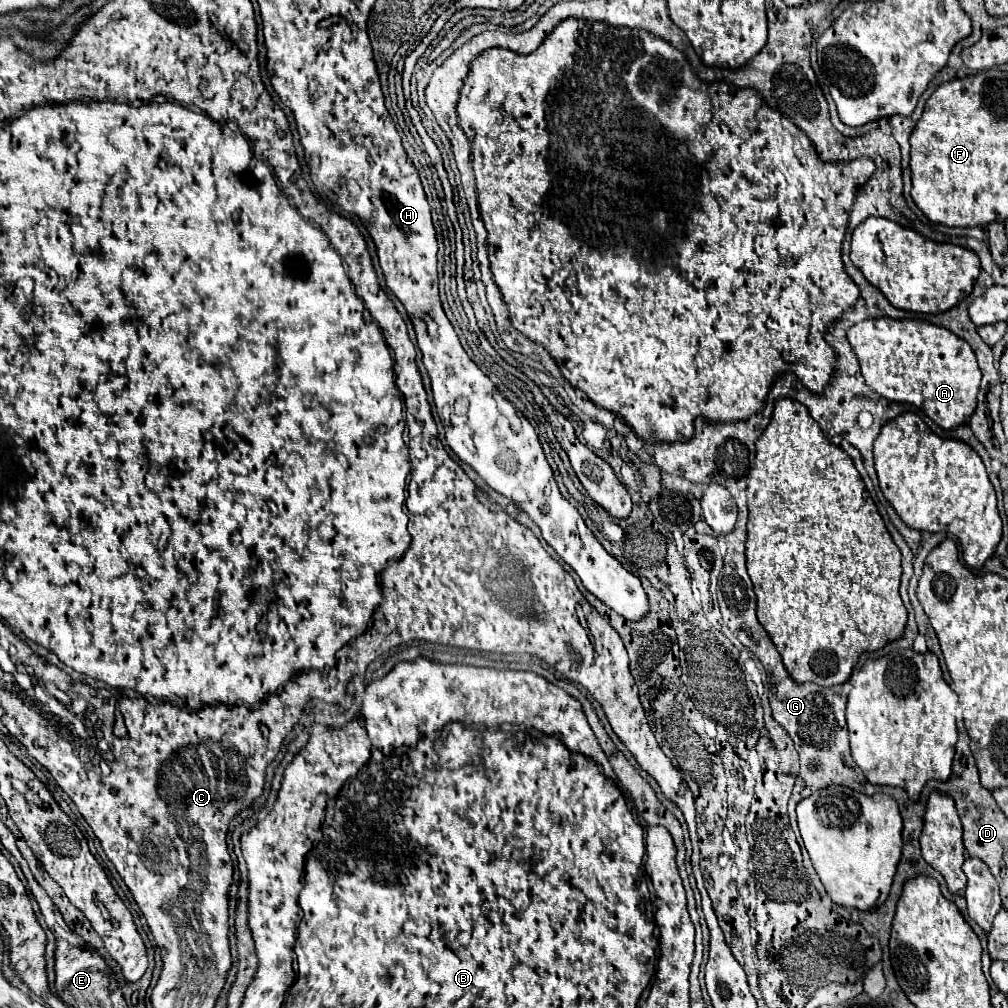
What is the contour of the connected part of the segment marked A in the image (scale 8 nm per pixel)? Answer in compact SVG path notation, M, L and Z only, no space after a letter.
M869 318L847 330L865 382L883 398L921 408L943 430L957 428L975 412L981 370L971 346L951 330L925 320Z

